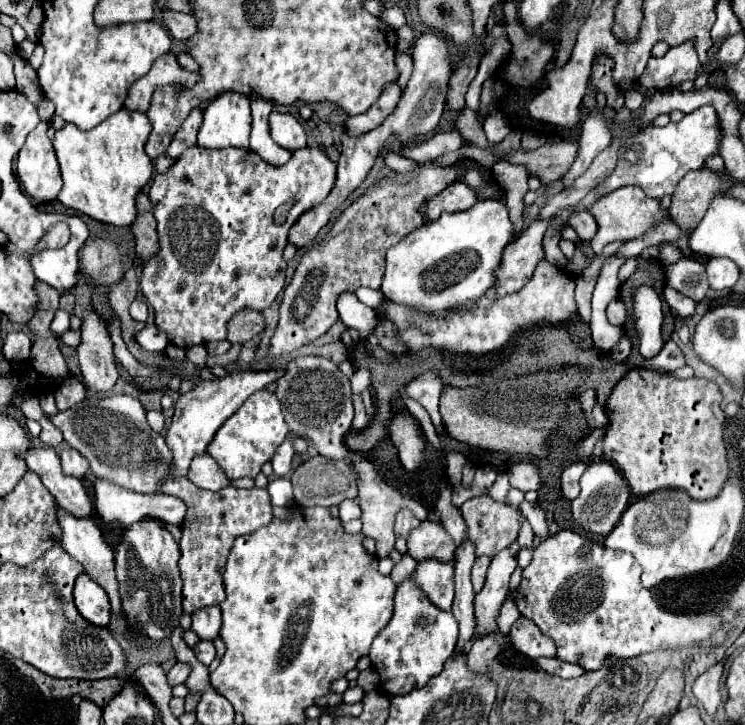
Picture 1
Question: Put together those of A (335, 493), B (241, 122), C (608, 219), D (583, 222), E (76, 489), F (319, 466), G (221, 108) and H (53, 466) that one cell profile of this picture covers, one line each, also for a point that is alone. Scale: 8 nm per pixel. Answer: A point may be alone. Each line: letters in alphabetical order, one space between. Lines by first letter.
A F
B G
C
D
E H

